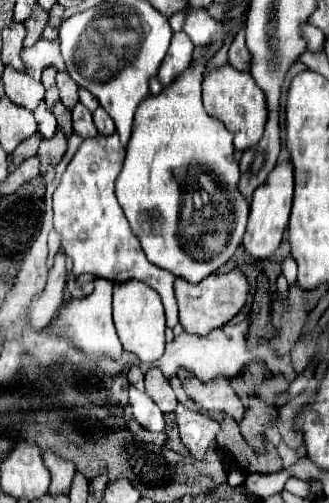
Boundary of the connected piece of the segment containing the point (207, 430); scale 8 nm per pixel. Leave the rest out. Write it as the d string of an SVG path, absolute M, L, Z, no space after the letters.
M183 404L175 408L175 420L181 432L181 440L185 448L191 452L193 458L201 460L207 452L207 448L215 442L215 436L219 434L219 424L211 420L209 416L203 416L201 412L189 410Z

